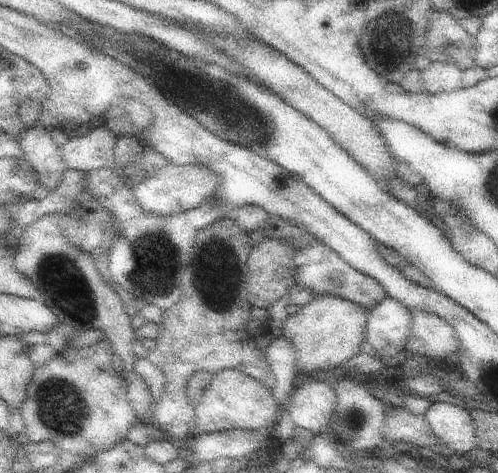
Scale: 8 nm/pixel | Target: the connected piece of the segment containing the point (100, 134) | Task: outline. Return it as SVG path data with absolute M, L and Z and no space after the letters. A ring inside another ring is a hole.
M101 123L92 124L83 135L75 136L61 146L69 168L84 172L102 167L113 169L118 161L114 156L117 136Z

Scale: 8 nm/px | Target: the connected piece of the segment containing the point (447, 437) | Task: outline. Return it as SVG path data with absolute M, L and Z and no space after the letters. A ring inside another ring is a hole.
M434 401L424 415L432 432L455 453L463 455L479 449L477 428L466 409Z

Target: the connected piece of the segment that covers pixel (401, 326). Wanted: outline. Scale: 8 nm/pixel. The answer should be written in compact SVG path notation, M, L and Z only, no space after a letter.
M386 295L386 298L379 302L374 310L369 312L365 346L382 356L382 358L394 358L394 356L402 354L407 347L412 325L411 310L406 308L399 300Z

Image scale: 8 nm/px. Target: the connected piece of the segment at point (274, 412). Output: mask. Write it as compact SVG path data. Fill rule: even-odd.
M236 369L217 372L195 408L197 423L204 433L230 429L260 430L273 427L280 418L280 407L273 389L257 378Z

